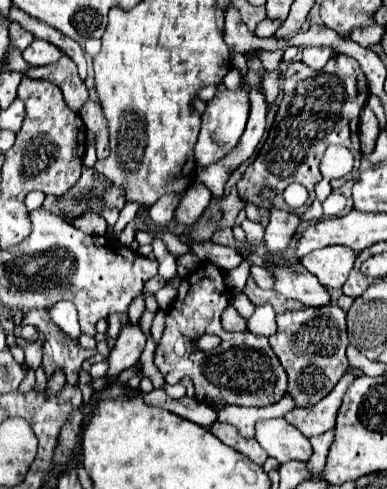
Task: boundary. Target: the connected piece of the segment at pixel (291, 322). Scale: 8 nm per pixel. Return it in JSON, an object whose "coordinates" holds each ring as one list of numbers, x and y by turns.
{"coordinates":[[330,302,324,308,284,312,276,316,276,322,278,330,268,340,272,344,272,350,280,358,280,364,284,364,284,370,288,372,288,396,296,402,298,408,314,406,332,392,332,388,348,368,346,312,336,302]]}

